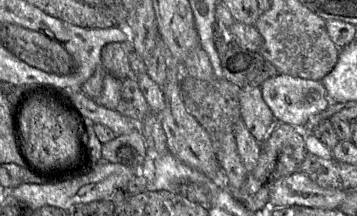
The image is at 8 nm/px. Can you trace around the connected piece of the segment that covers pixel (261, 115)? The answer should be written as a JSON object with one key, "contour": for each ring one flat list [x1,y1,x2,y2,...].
{"contour":[[260,87,240,90,240,113,251,135,262,144,277,123,273,113,263,100]]}

